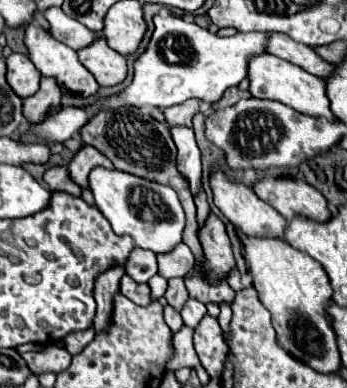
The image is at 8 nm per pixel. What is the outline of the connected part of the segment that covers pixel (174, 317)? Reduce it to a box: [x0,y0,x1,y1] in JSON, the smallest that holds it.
[164,305,184,335]

